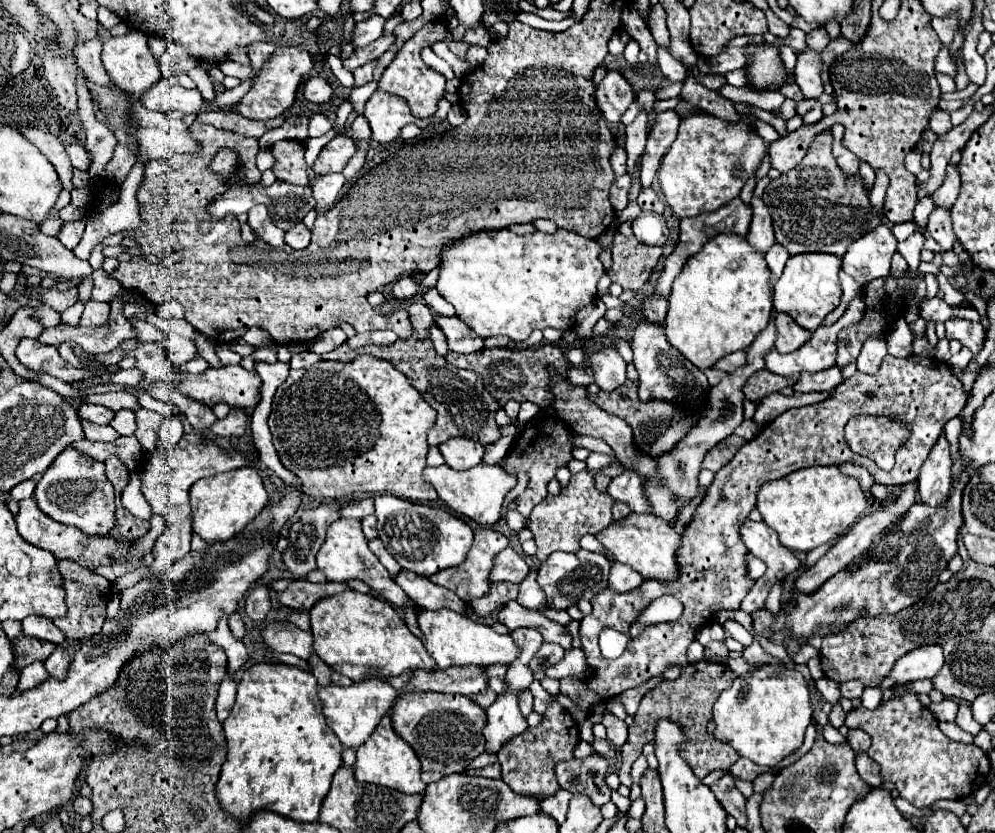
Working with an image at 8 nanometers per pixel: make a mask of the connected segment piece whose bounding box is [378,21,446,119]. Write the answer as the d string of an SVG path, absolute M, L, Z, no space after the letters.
M444 21L426 23L426 25L402 47L402 51L394 57L394 61L386 67L382 79L378 81L378 89L386 91L386 93L390 93L390 95L402 97L402 99L408 103L412 115L418 117L418 119L426 119L426 117L430 117L430 115L436 113L436 103L438 103L438 99L444 95L444 83L446 83L444 75L440 75L438 71L426 67L426 63L424 63L422 57L420 57L420 51L422 51L422 47L430 45L432 41L440 41L440 39L444 39L444 37L446 37L446 25L444 25Z

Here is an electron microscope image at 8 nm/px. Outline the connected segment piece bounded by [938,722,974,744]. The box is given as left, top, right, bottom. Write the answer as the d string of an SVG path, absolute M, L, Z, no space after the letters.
M939 722L938 726L940 730L953 741L964 744L974 743L974 737L960 729L960 727L955 722Z

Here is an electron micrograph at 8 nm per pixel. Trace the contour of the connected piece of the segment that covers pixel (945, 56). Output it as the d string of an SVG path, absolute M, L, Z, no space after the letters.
M942 45L940 53L938 53L938 57L936 57L936 71L946 73L946 75L954 77L954 63L950 63L950 61L952 61L952 59L950 59L948 47L944 47L944 45Z

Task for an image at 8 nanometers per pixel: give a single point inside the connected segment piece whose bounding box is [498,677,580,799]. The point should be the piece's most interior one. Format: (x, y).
(528, 762)

